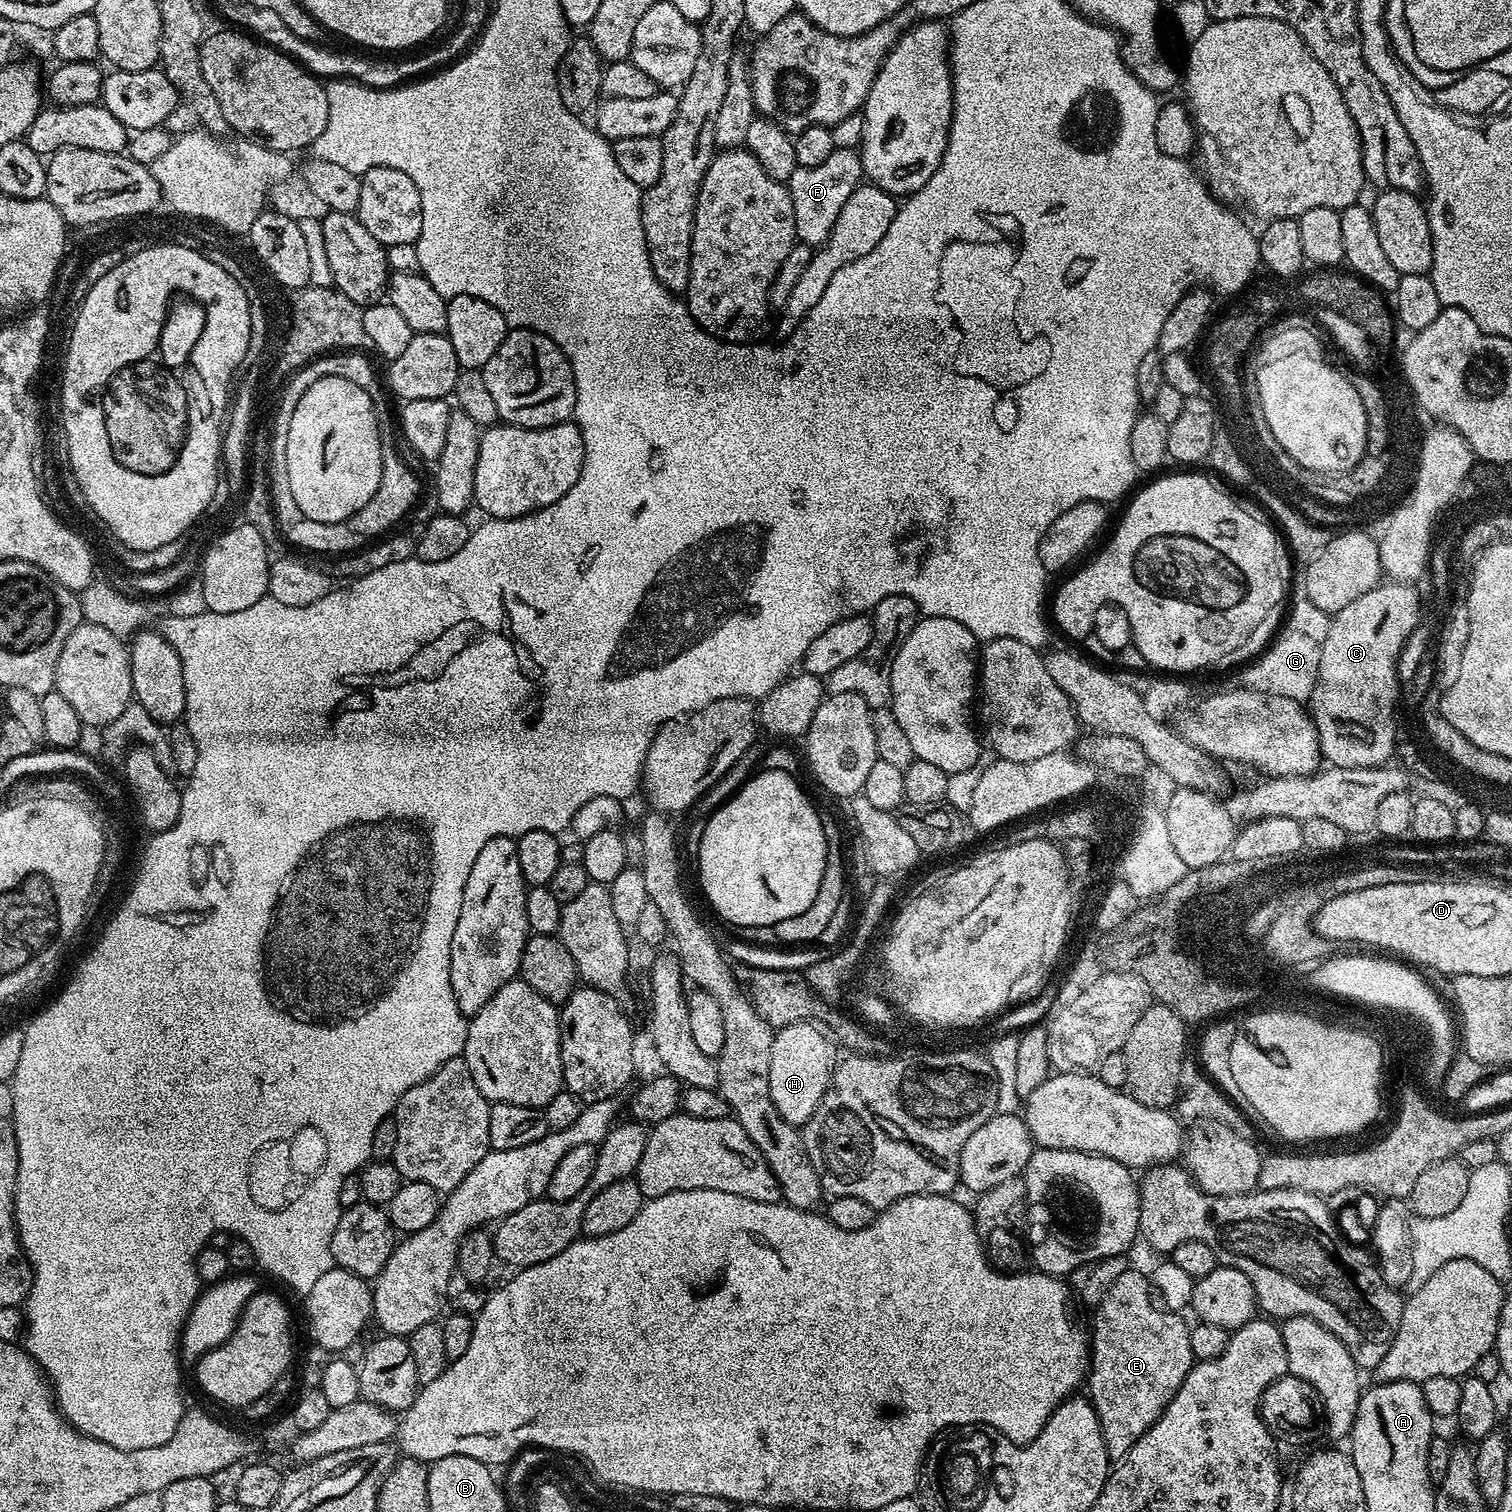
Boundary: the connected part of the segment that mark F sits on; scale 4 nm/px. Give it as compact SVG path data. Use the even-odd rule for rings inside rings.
M837 147L830 158L826 158L826 162L819 166L796 167L786 183L790 202L794 202L794 226L799 243L819 246L828 241L842 206L846 206L846 198L850 198L850 194L854 194L854 190L860 187L863 176L864 167L855 147Z

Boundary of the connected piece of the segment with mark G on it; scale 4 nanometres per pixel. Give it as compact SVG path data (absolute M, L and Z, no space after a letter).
M1291 626L1285 630L1286 632L1281 631L1273 643L1232 681L1233 688L1236 690L1250 688L1256 692L1278 694L1280 697L1288 697L1301 702L1311 699L1314 686L1317 684L1318 664L1321 662L1321 643L1311 640Z

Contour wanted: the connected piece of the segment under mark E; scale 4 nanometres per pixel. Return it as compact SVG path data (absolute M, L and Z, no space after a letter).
M1129 1266L1124 1273L1115 1279L1100 1304L1095 1305L1090 1328L1090 1367L1086 1377L1087 1395L1092 1401L1102 1434L1106 1442L1109 1461L1118 1462L1146 1434L1146 1430L1155 1420L1159 1420L1166 1406L1178 1394L1186 1374L1194 1363L1190 1350L1190 1324L1182 1317L1175 1316L1175 1311L1161 1306L1150 1291L1150 1280L1147 1275L1135 1272Z

